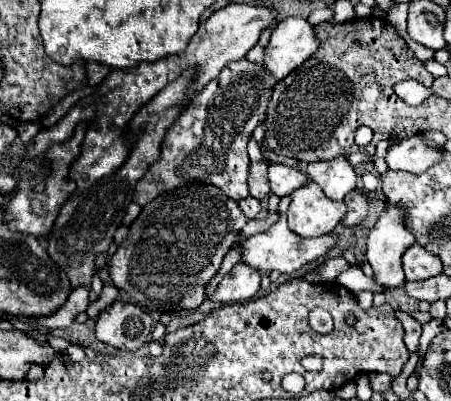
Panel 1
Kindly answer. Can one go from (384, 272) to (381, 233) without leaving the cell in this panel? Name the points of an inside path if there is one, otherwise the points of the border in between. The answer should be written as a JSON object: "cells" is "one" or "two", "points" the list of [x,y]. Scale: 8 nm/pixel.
{"cells":"one","points":[[383,265]]}

